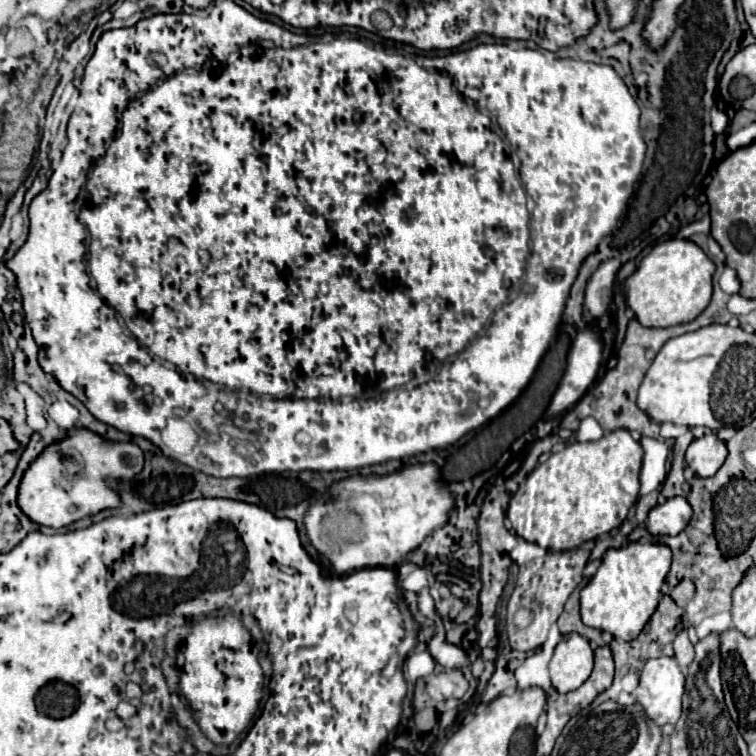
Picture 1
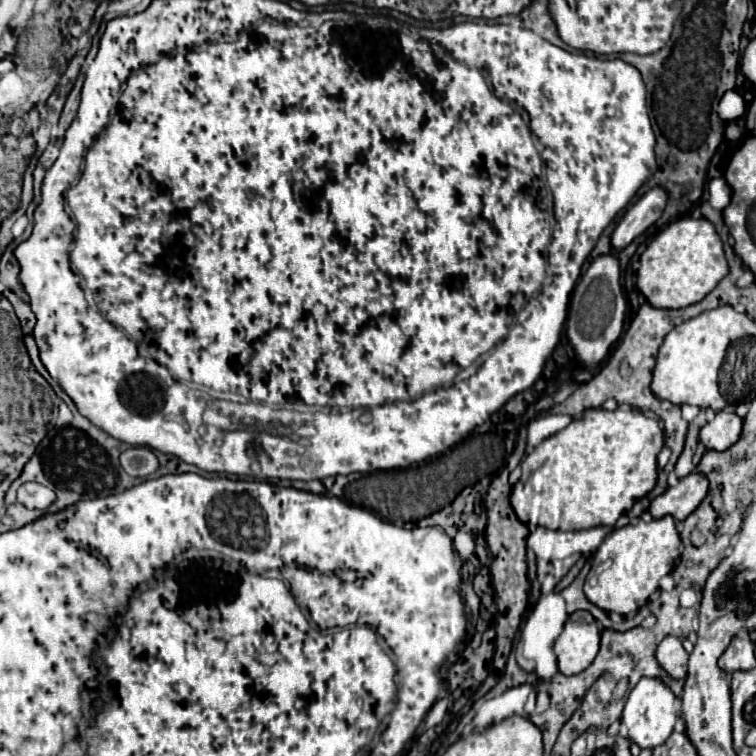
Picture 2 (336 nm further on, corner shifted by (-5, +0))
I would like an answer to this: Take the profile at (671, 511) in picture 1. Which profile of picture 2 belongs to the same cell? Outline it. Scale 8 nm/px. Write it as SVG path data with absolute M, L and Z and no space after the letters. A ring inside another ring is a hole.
M693 472L681 478L677 486L667 488L661 496L657 496L649 506L649 514L653 518L673 516L675 520L685 520L705 498L707 486L707 478L703 474Z

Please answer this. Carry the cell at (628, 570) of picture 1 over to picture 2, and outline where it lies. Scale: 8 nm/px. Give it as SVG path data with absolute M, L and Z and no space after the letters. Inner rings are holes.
M671 516L651 522L639 520L637 524L615 528L599 546L583 592L591 604L599 606L605 612L617 612L621 616L635 614L659 588L661 578L673 570L679 554L681 538Z

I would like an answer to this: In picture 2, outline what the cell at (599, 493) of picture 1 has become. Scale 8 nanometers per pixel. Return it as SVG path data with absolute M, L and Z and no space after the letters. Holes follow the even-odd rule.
M603 408L587 410L581 420L573 420L565 430L561 430L555 436L543 440L529 456L525 456L525 460L521 462L523 476L521 476L519 484L513 488L513 492L511 492L511 506L513 506L515 514L517 514L517 518L523 524L527 524L527 526L543 526L543 528L565 530L565 532L571 532L571 530L587 530L587 528L595 528L595 526L615 526L615 522L619 520L619 516L623 516L625 512L629 512L631 506L639 498L643 498L647 492L651 492L655 488L655 484L657 484L657 454L659 454L659 450L663 446L665 446L665 436L663 436L663 430L661 430L657 418L645 416L643 412L633 410L633 408L617 408L615 412L607 412Z

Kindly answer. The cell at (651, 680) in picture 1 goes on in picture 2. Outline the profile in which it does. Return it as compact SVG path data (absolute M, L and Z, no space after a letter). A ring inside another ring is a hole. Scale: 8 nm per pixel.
M641 678L639 684L631 690L627 704L623 708L623 718L621 718L627 728L629 740L639 744L641 748L661 746L673 734L673 726L677 722L675 700L677 696L673 694L673 690L659 678Z

